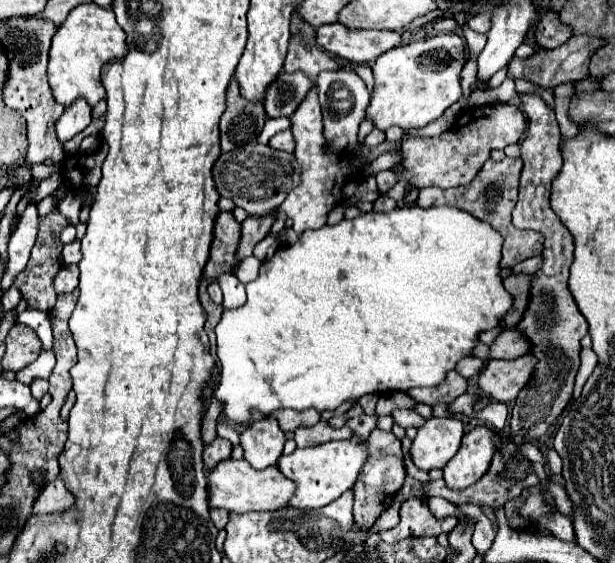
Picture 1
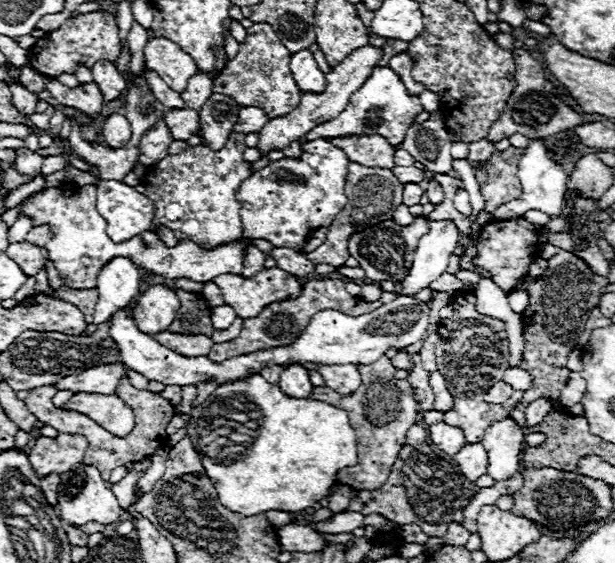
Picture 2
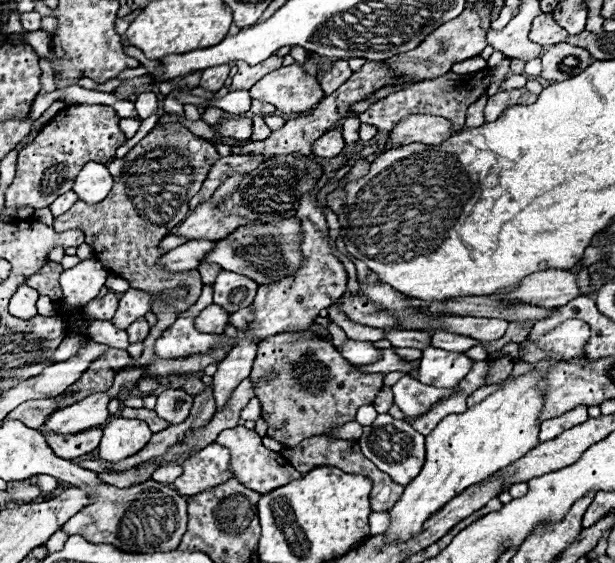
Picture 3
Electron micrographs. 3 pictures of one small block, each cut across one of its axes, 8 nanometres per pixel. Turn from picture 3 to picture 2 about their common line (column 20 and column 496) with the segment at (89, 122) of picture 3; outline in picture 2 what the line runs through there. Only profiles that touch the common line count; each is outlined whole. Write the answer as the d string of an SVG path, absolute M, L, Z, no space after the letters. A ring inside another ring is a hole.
M506 148L504 152L494 152L486 162L486 184L482 186L484 208L494 212L496 206L506 204L510 200L518 200L522 196L522 184L516 176L518 160L522 156L522 148Z

